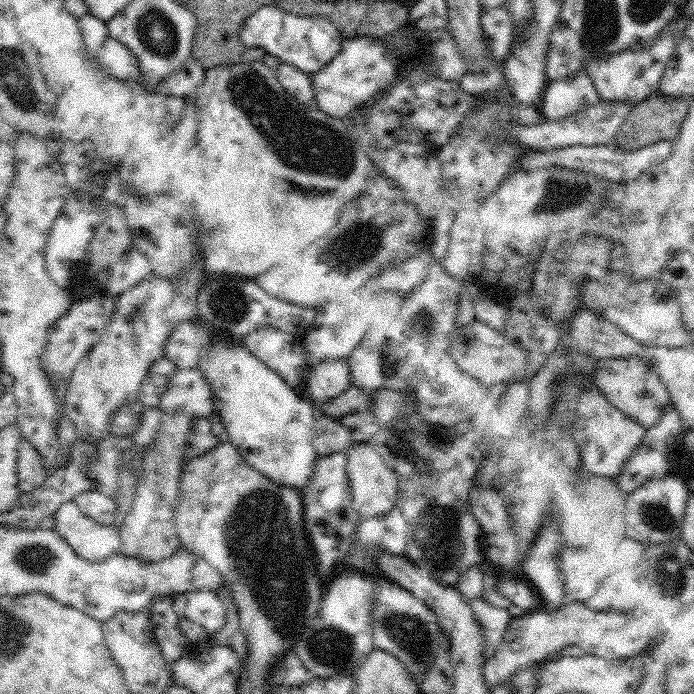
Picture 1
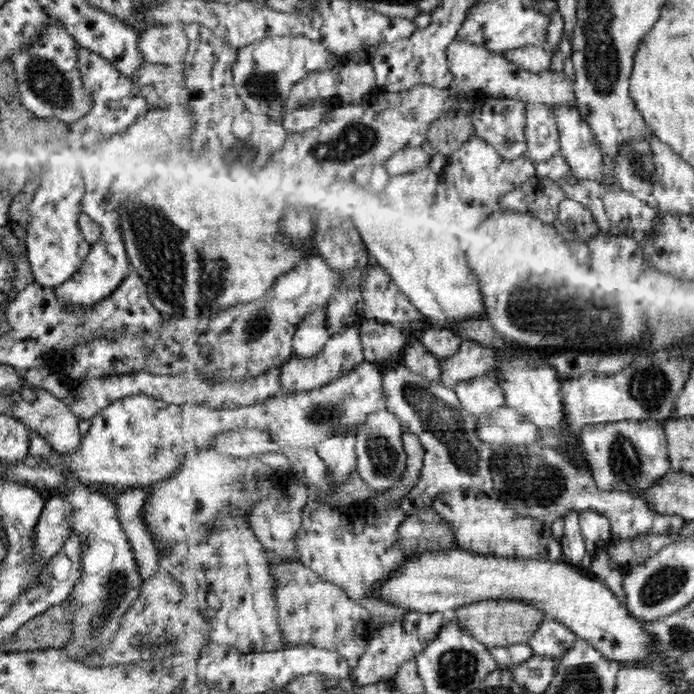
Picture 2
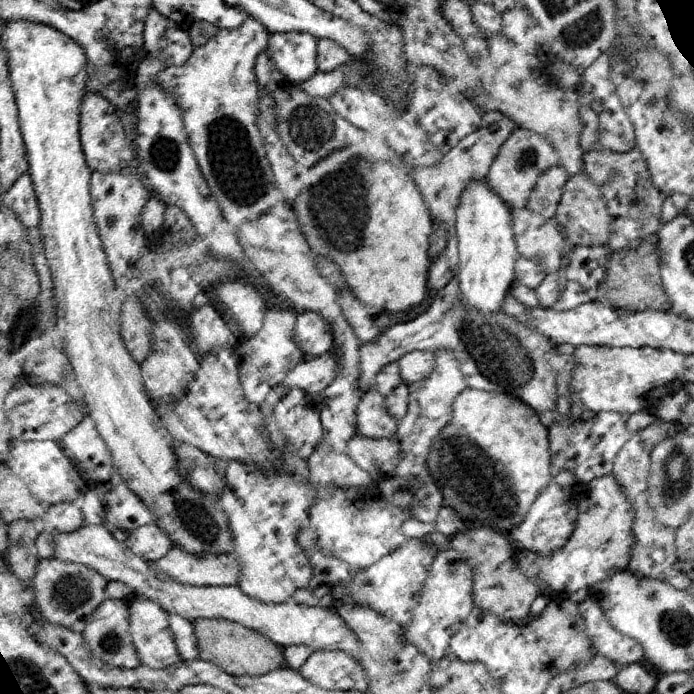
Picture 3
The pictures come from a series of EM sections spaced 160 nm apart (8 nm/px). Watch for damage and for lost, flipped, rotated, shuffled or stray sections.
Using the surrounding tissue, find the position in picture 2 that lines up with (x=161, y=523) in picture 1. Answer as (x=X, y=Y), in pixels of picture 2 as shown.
(x=549, y=201)

